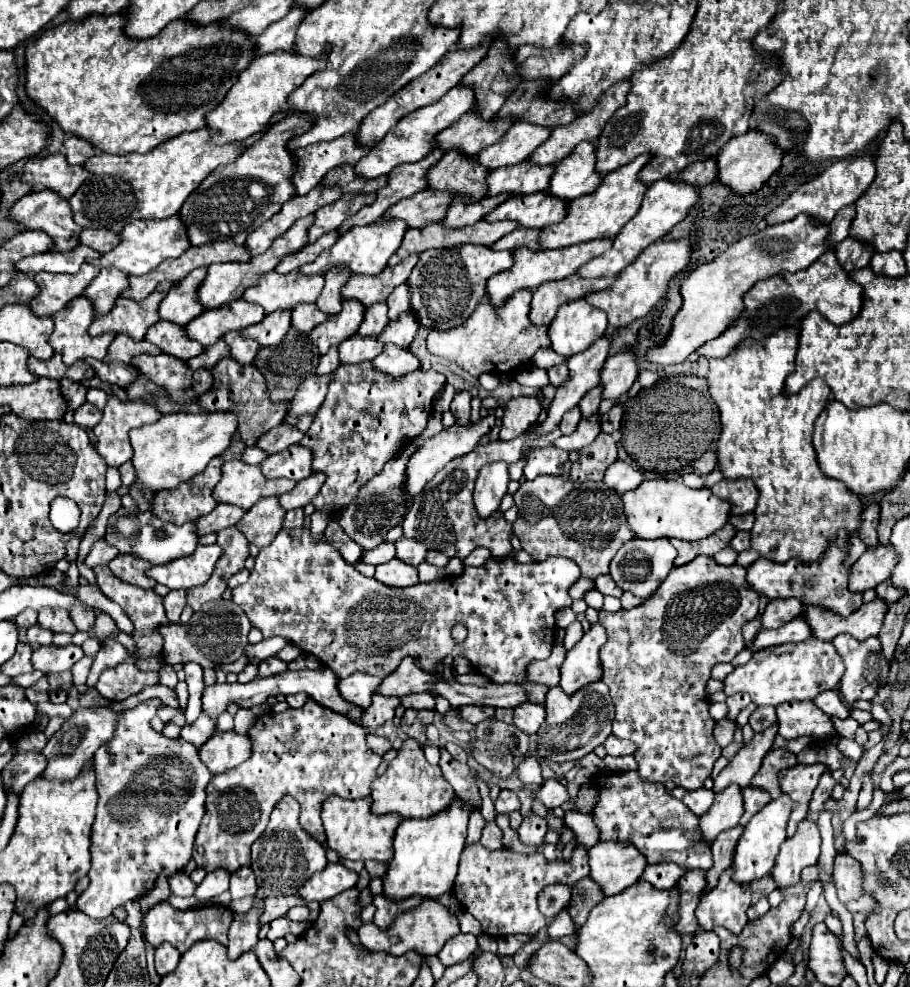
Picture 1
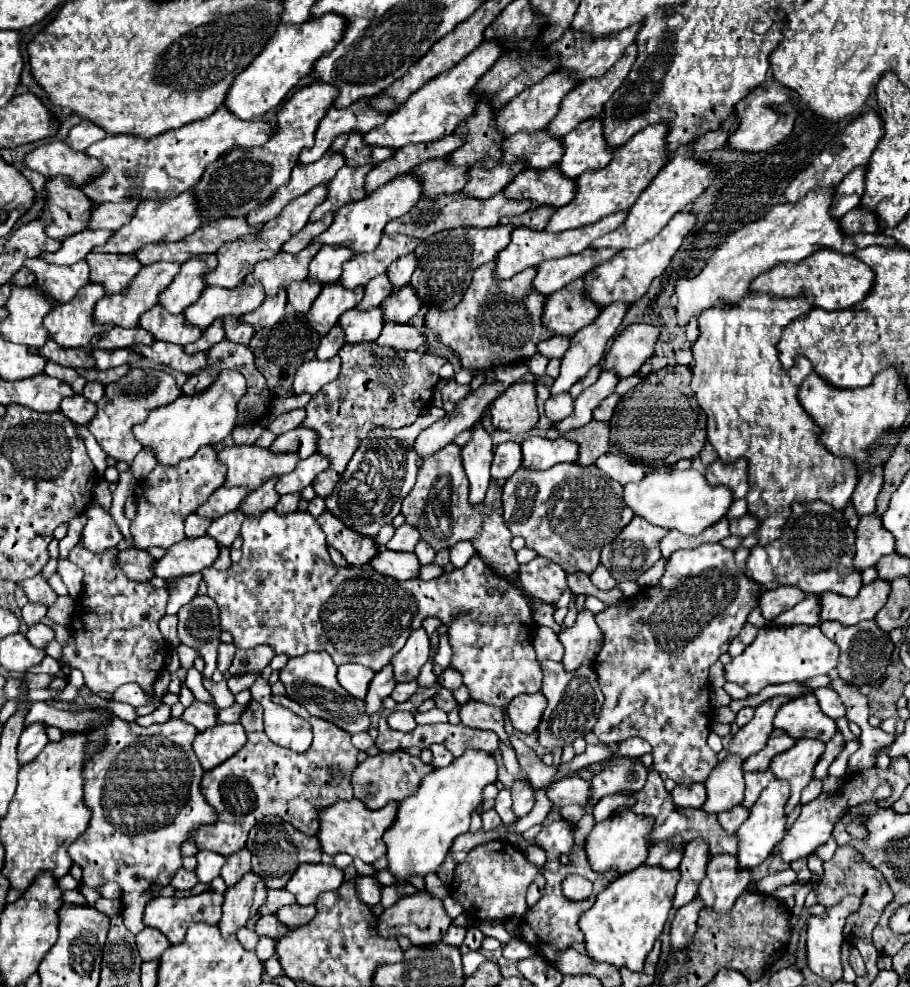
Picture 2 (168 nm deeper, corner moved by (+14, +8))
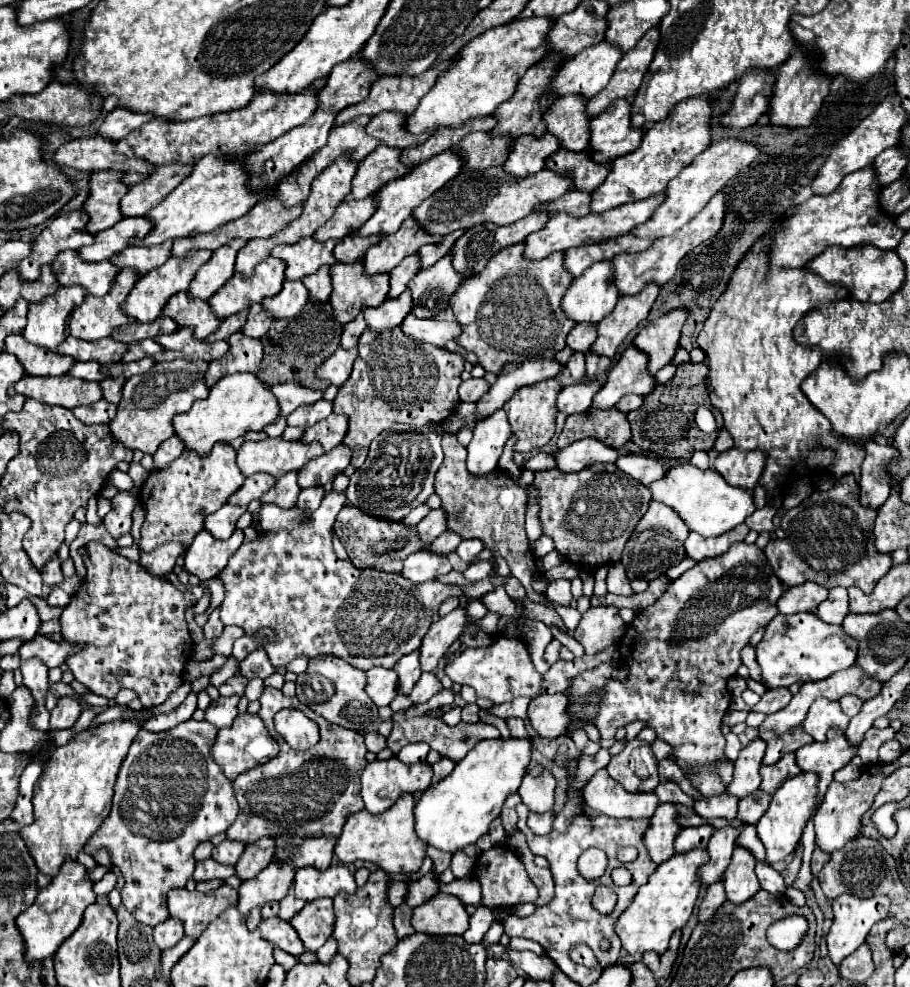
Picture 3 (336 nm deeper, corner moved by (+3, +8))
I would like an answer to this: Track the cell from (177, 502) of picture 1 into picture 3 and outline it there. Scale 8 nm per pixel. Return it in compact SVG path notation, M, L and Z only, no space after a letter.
M217 442L207 458L199 458L195 452L185 450L165 470L153 472L139 490L139 500L145 508L139 550L151 552L165 542L191 544L191 540L203 530L203 518L219 510L227 498L243 484L245 476L237 468L235 456L237 454L229 444Z

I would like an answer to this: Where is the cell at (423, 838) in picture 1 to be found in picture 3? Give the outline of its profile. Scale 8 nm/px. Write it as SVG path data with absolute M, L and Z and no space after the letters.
M517 738L481 740L449 776L431 784L415 802L417 836L443 852L457 852L487 832L491 820L501 812L505 798L517 792L525 768L531 760L531 742Z

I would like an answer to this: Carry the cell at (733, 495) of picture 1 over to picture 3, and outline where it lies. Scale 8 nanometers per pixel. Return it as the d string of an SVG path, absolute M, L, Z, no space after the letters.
M731 448L715 458L713 468L733 486L753 490L765 466L765 452Z

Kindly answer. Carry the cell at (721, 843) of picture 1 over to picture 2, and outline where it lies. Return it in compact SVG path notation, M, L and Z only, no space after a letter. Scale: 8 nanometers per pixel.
M736 804L734 808L720 812L720 814L718 814L718 822L720 822L720 826L722 826L724 830L728 830L728 834L734 834L748 816L750 816L750 810L744 808L742 804Z

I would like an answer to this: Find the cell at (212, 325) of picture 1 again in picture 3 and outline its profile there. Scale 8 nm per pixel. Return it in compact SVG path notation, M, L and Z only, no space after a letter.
M265 258L255 266L255 272L249 280L233 276L207 300L207 304L219 320L225 320L227 316L241 312L251 304L261 304L265 298L275 296L283 286L283 272L285 264L281 260Z

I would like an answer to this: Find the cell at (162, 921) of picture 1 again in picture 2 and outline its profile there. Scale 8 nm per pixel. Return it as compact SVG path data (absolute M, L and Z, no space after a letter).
M214 890L186 898L158 896L148 902L144 924L160 930L170 944L180 944L192 922L218 924L222 916L222 902L224 896Z

